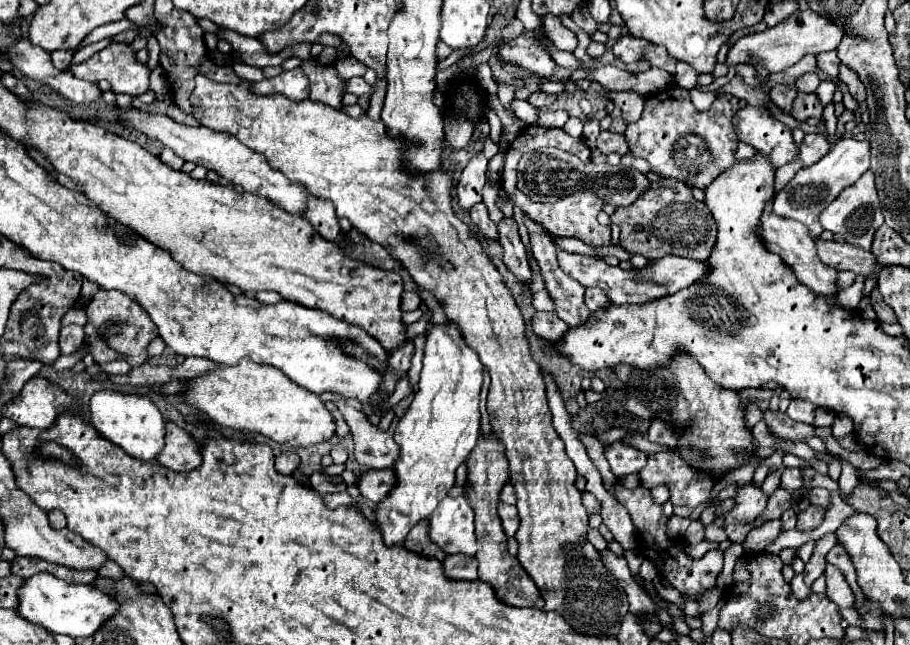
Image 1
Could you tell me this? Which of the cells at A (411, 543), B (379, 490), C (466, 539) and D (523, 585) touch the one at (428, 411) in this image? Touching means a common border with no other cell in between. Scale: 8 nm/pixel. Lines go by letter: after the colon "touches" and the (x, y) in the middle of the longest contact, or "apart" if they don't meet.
A: touches (411, 528)
B: touches (392, 488)
C: touches (435, 507)
D: touches (473, 447)

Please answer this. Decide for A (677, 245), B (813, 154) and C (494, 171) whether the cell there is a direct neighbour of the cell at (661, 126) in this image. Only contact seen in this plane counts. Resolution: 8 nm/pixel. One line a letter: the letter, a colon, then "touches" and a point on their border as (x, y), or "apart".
A: touches (678, 181)
B: apart
C: apart

